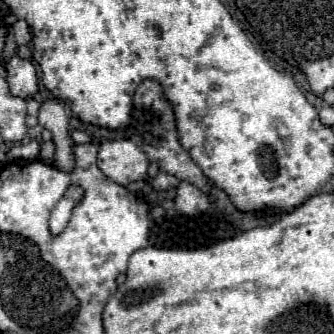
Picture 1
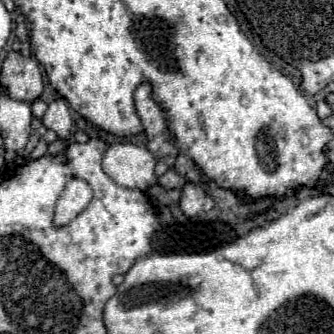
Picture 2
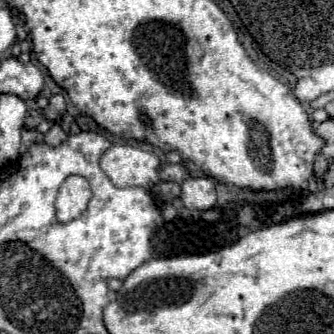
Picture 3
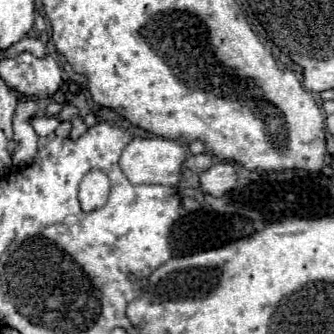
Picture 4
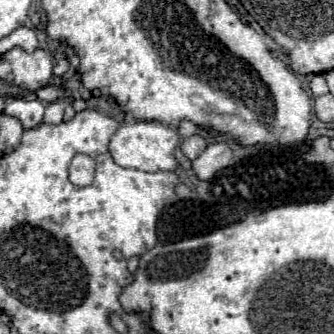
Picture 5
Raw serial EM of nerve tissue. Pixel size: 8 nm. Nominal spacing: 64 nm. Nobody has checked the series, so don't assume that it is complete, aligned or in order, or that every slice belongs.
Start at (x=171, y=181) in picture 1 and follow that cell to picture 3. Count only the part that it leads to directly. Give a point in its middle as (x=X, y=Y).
(x=177, y=174)

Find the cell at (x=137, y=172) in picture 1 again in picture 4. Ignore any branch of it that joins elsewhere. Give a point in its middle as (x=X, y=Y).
(x=157, y=160)

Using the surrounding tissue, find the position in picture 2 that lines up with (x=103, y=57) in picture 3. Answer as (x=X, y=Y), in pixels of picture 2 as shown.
(x=99, y=52)

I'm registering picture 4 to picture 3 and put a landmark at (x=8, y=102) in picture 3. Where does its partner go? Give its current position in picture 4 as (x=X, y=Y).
(x=26, y=100)

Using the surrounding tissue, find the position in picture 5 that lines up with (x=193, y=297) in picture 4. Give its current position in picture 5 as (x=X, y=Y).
(x=175, y=281)

